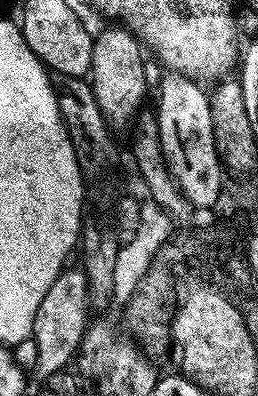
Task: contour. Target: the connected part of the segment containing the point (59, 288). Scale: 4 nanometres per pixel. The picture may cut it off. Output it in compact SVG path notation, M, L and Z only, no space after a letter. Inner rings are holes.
M62 270L61 276L47 289L47 297L39 304L33 322L31 338L39 345L39 361L37 362L36 374L51 377L57 371L64 371L74 362L75 356L81 350L87 328L90 326L91 308L89 305L89 290L85 280L85 272Z

